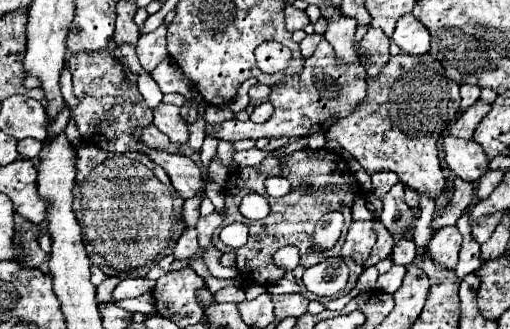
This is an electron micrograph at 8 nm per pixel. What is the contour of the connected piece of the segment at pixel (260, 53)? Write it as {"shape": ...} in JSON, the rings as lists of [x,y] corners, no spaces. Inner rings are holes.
{"shape":[[[263,42],[255,50],[257,66],[265,74],[275,74],[275,72],[285,72],[293,60],[291,50],[279,42]]]}

